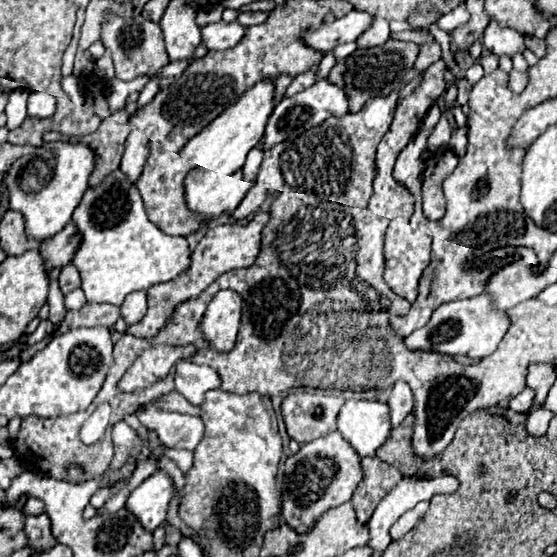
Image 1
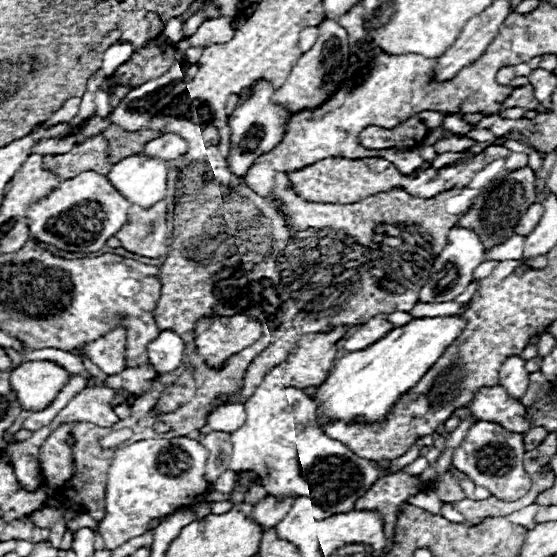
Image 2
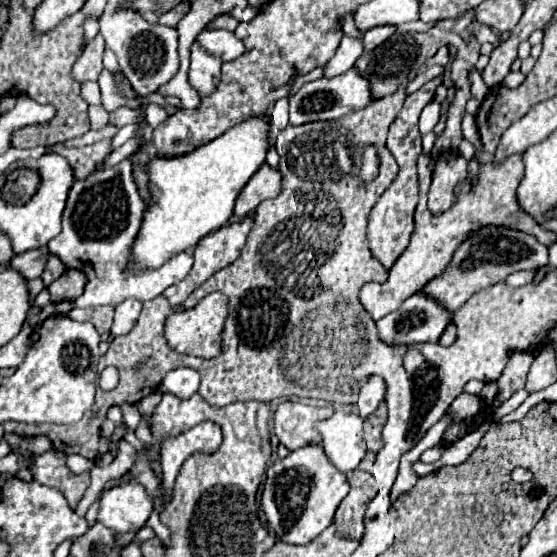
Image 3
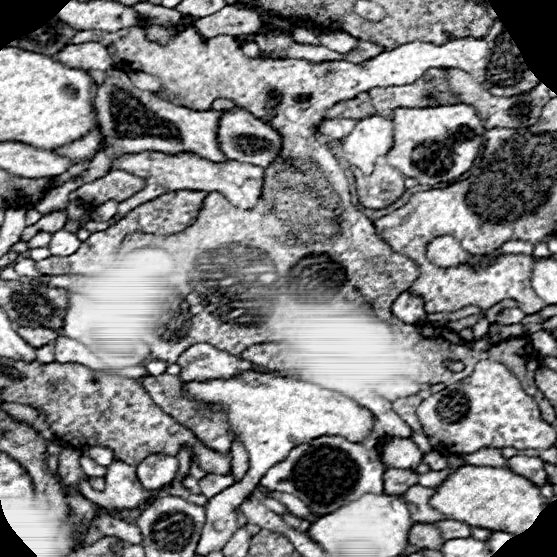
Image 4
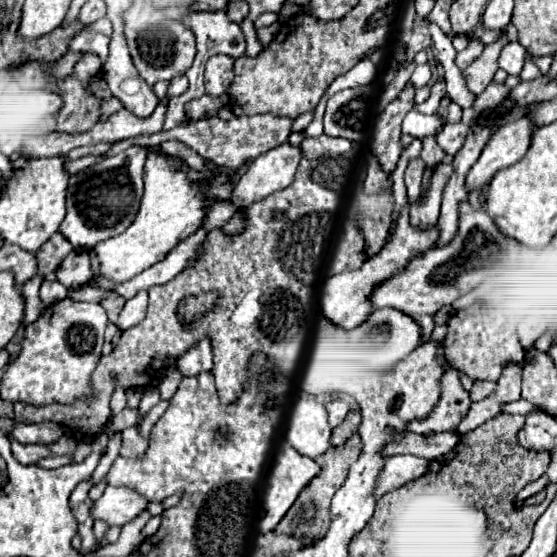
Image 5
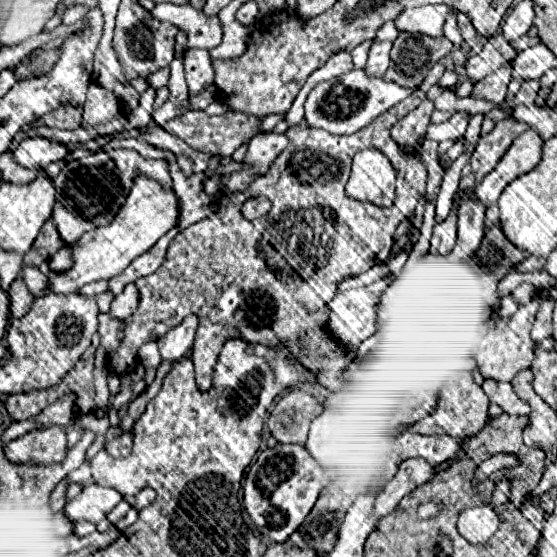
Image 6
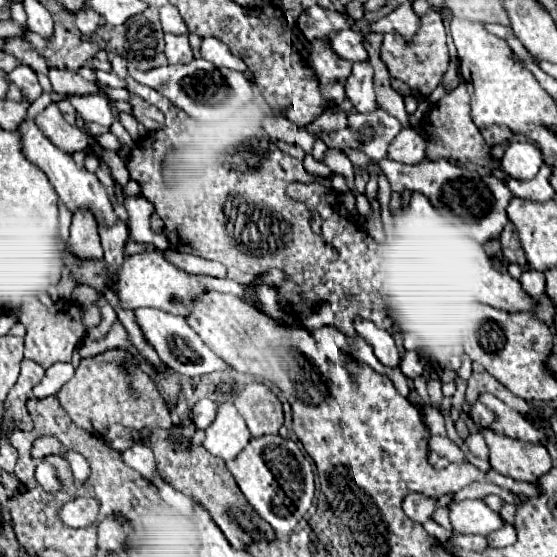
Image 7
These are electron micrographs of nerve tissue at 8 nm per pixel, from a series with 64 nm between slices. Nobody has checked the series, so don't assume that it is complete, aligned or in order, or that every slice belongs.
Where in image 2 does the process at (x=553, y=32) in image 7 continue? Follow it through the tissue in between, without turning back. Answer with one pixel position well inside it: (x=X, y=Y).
(x=548, y=537)

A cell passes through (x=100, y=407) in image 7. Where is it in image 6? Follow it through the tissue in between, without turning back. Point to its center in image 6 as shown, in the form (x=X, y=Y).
(x=461, y=411)

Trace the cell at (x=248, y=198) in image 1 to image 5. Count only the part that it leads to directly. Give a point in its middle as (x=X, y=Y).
(x=272, y=172)

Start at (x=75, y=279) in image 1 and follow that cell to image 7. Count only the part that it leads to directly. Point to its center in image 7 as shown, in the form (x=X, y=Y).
(x=514, y=253)

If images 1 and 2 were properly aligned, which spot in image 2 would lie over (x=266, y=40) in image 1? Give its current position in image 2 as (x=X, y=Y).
(x=512, y=325)

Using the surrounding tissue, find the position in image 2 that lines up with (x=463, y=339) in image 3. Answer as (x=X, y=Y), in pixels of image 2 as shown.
(x=237, y=93)

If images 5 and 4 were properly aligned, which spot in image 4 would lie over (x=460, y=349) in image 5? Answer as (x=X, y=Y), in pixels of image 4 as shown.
(x=220, y=78)

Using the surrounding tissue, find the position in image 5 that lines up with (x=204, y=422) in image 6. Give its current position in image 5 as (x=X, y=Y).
(x=226, y=429)

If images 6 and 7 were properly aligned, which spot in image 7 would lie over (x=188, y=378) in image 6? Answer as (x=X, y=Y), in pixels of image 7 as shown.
(x=370, y=389)

